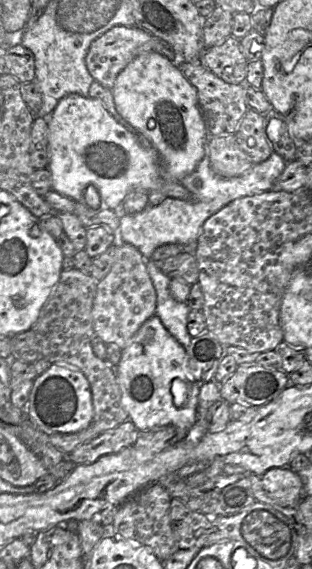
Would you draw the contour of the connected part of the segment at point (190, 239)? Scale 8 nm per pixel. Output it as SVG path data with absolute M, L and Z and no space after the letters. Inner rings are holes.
M208 149L205 156L190 174L179 180L195 197L195 202L166 197L157 206L148 205L143 211L135 214L124 214L119 208L119 239L135 246L144 258L150 258L154 250L169 243L188 245L197 242L204 222L221 208L232 201L245 196L264 193L273 189L277 178L286 167L286 161L274 151L264 161L254 164L247 172L232 178L216 175L210 166Z

